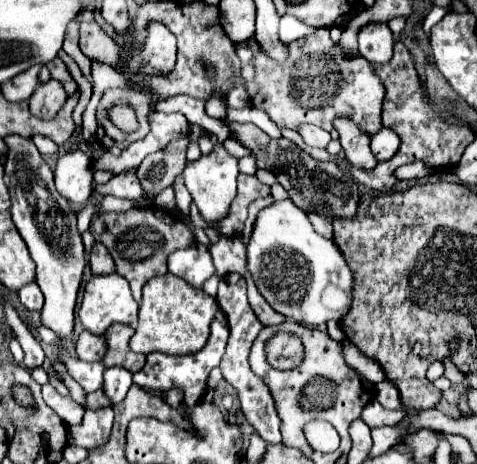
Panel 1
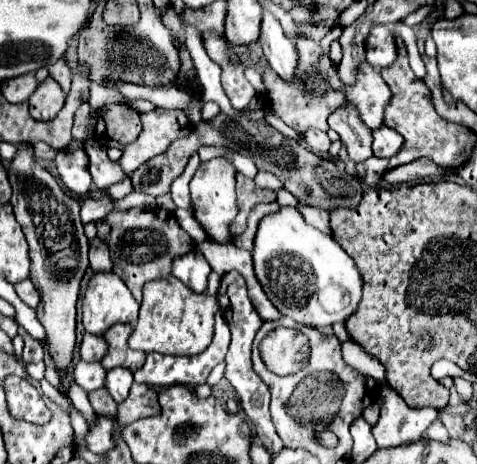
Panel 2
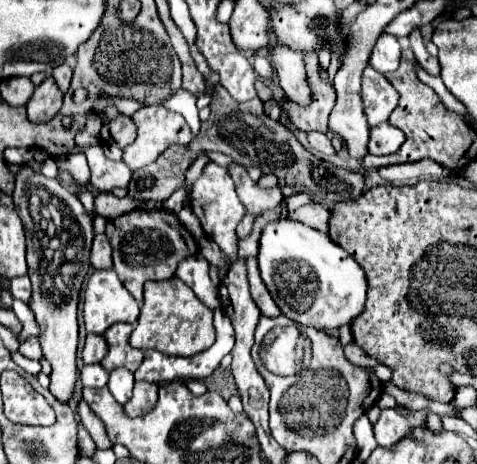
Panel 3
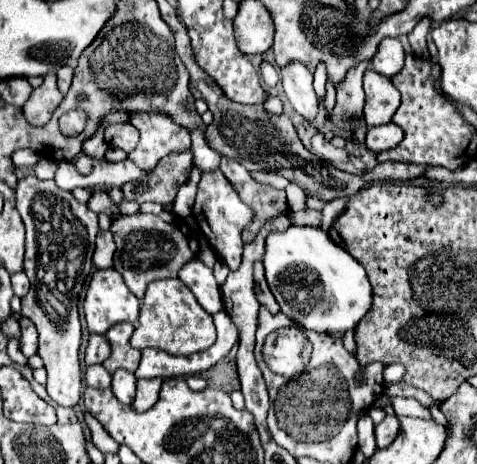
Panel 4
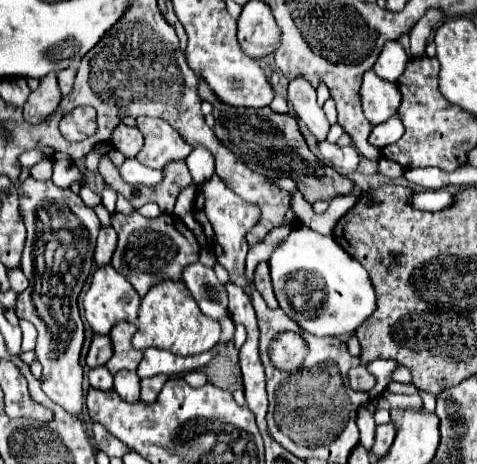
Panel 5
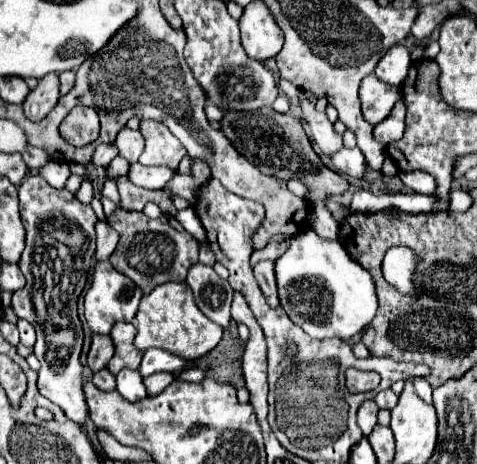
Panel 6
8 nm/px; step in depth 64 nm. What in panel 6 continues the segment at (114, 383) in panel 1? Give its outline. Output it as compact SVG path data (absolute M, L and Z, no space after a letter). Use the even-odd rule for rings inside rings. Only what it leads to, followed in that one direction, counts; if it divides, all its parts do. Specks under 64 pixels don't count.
M122 370L122 372L118 372L116 380L118 380L118 388L116 388L116 390L118 390L126 400L138 402L138 400L142 400L142 398L148 396L148 394L146 394L144 380L142 380L142 376L140 376L138 370Z

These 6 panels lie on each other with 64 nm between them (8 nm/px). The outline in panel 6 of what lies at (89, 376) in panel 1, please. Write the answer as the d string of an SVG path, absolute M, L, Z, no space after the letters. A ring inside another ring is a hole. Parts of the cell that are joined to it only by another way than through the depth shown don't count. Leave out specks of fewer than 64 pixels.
M106 368L100 370L100 372L96 372L94 378L92 378L92 382L94 382L100 390L104 390L104 392L112 392L112 390L116 390L116 376L110 374Z

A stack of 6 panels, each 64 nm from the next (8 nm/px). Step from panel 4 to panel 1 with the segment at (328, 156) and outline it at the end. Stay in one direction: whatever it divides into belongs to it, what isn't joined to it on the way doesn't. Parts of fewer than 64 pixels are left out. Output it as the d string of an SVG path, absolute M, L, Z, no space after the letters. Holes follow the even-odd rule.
M304 124L300 126L300 136L304 138L304 142L308 146L316 146L316 148L326 148L328 142L330 142L330 134L318 126L312 126L312 124Z

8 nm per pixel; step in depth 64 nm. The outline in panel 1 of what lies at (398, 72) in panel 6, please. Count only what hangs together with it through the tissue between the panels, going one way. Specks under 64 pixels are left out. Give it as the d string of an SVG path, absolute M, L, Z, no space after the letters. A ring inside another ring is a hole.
M380 22L366 24L360 30L358 42L360 42L360 54L372 64L384 64L386 60L390 60L396 44L388 24L380 24Z

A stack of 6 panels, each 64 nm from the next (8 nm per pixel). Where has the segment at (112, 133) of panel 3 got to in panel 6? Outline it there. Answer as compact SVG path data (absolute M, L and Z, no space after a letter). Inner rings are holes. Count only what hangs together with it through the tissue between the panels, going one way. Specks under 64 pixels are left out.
M122 128L116 136L116 148L120 150L120 156L124 156L130 164L138 162L142 150L144 150L144 138L138 130L130 130L130 128Z

